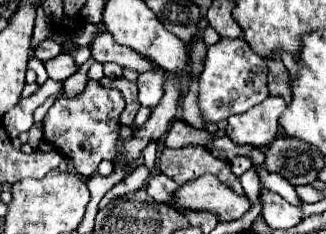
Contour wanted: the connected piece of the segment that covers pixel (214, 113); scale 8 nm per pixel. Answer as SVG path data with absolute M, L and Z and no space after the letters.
M219 39L207 49L205 69L199 77L197 103L205 123L219 123L231 115L245 113L253 105L269 97L267 91L267 65L249 47L245 39Z

